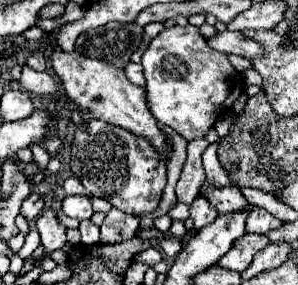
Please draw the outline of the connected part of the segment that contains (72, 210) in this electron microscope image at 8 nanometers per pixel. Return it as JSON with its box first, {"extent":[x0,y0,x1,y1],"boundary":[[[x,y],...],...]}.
{"extent":[62,195,94,219],"boundary":[[[66,195],[62,199],[62,211],[68,215],[68,217],[74,217],[74,219],[90,219],[94,215],[92,211],[92,203],[86,195]]]}

